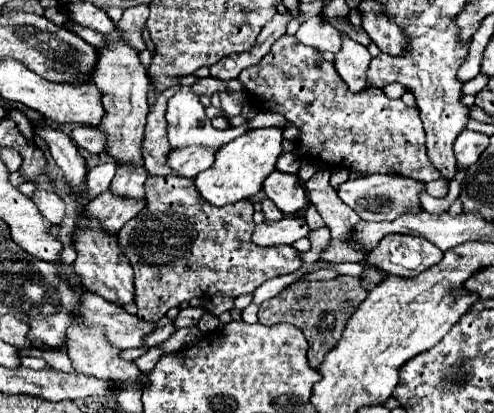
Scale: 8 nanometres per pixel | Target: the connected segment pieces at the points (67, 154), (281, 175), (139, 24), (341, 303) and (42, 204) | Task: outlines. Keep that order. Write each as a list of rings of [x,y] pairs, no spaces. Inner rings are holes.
[[[38,128],[38,134],[46,140],[50,146],[50,154],[64,172],[64,178],[70,188],[78,188],[86,180],[86,158],[82,156],[80,148],[72,142],[70,136],[62,134],[60,130],[54,128]]]
[[[274,170],[264,180],[262,190],[284,214],[296,214],[306,206],[304,188],[300,186],[300,180],[296,174],[286,174],[286,172]]]
[[[136,6],[132,10],[124,10],[122,20],[116,24],[120,40],[138,52],[146,50],[146,42],[142,38],[142,28],[146,20],[148,20],[148,6]]]
[[[336,276],[332,280],[306,280],[300,278],[286,286],[278,296],[266,300],[260,306],[260,322],[264,326],[274,326],[280,322],[294,324],[300,328],[310,344],[308,348],[308,362],[312,368],[316,368],[324,354],[332,350],[332,346],[340,340],[340,334],[346,326],[346,320],[356,310],[356,306],[368,296],[368,290],[362,286],[360,276]]]
[[[36,190],[31,199],[52,224],[59,225],[62,222],[65,217],[65,203],[55,193]]]

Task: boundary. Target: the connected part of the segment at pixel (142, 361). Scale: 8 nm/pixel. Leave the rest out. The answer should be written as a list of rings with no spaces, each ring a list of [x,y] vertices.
[[[150,348],[144,356],[140,356],[140,358],[136,358],[134,360],[134,364],[146,374],[146,372],[150,372],[154,366],[156,366],[156,362],[160,360],[160,356],[162,356],[164,352],[162,350],[158,350],[158,348]]]

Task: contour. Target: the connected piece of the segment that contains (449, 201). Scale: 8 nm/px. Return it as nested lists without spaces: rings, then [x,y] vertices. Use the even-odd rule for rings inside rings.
[[[462,170],[460,174],[456,174],[456,178],[450,182],[450,190],[448,190],[448,194],[446,194],[444,198],[432,198],[427,192],[422,192],[420,200],[422,200],[424,210],[426,210],[428,214],[434,214],[434,216],[438,216],[438,214],[442,214],[442,212],[448,212],[448,208],[450,208],[450,206],[456,202],[456,198],[458,198],[462,178],[464,178],[464,170]]]

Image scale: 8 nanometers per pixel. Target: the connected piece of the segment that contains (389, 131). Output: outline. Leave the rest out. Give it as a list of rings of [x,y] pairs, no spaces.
[[[294,36],[278,38],[270,52],[256,66],[246,68],[238,80],[258,110],[280,112],[300,130],[296,148],[306,150],[314,162],[322,158],[322,166],[348,168],[366,176],[396,172],[424,182],[440,178],[438,168],[428,158],[416,108],[408,108],[402,100],[390,100],[382,90],[352,92],[332,62],[326,62]]]

